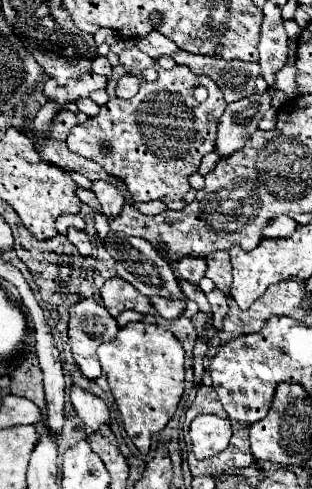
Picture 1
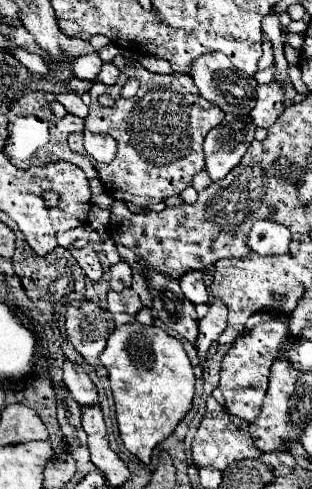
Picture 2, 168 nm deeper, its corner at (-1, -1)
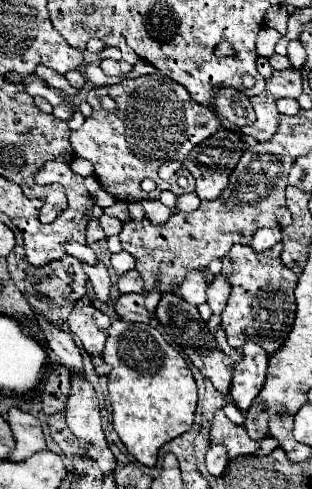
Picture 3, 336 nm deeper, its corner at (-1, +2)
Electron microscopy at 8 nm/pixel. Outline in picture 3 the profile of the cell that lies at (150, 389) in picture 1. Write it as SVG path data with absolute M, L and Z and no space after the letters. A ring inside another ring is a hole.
M121 319L113 321L109 327L103 361L113 367L107 377L113 429L141 465L155 467L159 449L171 439L187 433L193 425L197 385L191 369L155 327Z

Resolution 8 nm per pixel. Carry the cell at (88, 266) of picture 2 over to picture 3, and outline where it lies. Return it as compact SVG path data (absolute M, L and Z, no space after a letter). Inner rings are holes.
M83 263L83 269L85 269L87 277L89 277L91 283L93 283L95 297L97 297L101 303L107 303L107 301L109 301L109 291L111 291L111 281L109 281L107 267L105 267L103 263L97 263L95 267Z

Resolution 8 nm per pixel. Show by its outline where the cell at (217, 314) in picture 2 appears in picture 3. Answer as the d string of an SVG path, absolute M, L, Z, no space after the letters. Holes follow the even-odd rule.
M215 275L213 281L207 287L207 303L213 309L213 313L219 315L225 309L225 303L227 303L229 293L231 293L229 281L223 275Z

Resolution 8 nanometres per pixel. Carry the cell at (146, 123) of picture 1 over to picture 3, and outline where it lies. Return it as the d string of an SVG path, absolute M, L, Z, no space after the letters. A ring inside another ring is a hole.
M143 75L139 79L125 79L111 87L93 87L87 91L87 103L93 107L93 115L85 119L85 123L71 133L71 147L77 157L83 157L93 163L95 177L103 185L107 193L111 193L117 201L143 201L143 199L159 199L161 191L173 191L175 195L193 191L193 177L187 169L179 169L175 179L163 181L157 175L157 169L167 159L159 157L159 153L181 153L191 151L201 141L209 139L219 127L217 115L197 105L189 99L189 93L175 81L165 79L161 75ZM109 95L117 103L117 111L105 111L99 105L99 99ZM185 175L189 185L183 189L177 185L177 177ZM151 179L157 183L153 193L141 191L141 181Z

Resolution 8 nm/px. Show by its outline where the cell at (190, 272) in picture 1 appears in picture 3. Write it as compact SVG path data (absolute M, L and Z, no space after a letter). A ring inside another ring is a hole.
M189 273L189 277L185 277L185 281L181 283L183 299L193 305L201 305L207 301L205 289L207 289L207 281L203 273Z

